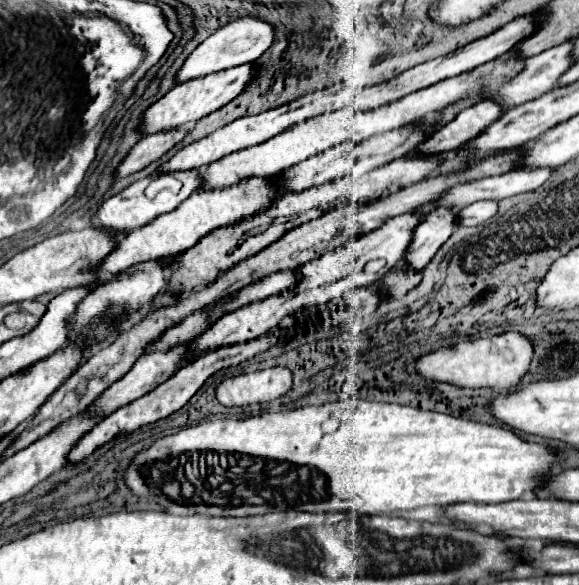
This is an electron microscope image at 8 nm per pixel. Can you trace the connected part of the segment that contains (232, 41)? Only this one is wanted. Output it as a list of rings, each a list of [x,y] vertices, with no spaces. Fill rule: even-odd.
[[[242,16],[236,20],[230,20],[226,26],[216,30],[210,38],[206,38],[184,62],[184,66],[178,72],[178,82],[186,82],[192,78],[200,78],[212,72],[220,72],[226,68],[234,68],[246,62],[256,62],[274,42],[274,26],[268,24],[262,18],[256,16]]]

